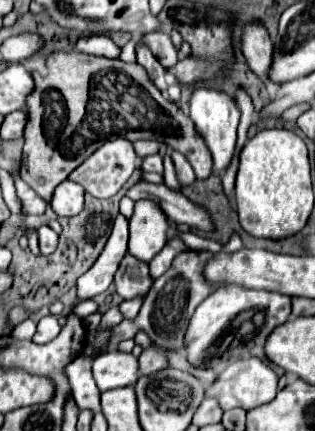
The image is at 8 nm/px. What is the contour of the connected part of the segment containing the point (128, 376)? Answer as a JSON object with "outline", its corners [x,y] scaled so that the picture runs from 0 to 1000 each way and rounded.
{"outline":[[[343,812],[298,831],[292,872],[317,910],[425,896],[438,882],[438,835],[419,821],[381,812]]]}

